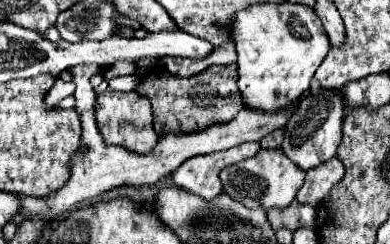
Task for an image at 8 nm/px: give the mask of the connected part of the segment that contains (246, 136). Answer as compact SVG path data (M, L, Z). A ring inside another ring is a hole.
M82 64L82 66L74 66L72 68L72 76L74 76L74 84L76 84L76 112L80 114L82 120L82 144L86 146L84 150L76 152L74 158L70 158L70 178L66 180L66 184L58 190L54 190L52 194L44 196L44 198L32 198L26 194L20 194L20 216L22 218L32 218L32 216L40 216L44 222L44 228L50 228L56 220L60 220L76 202L82 200L92 200L104 192L108 192L110 188L116 186L140 186L140 184L156 184L160 178L172 174L178 166L182 166L188 158L192 156L202 156L202 154L212 154L212 152L220 152L232 146L238 146L242 142L258 142L262 136L266 136L272 130L284 128L286 122L290 120L290 116L298 110L298 102L292 104L290 108L282 108L276 112L262 112L256 108L242 108L236 118L232 118L232 122L224 122L224 124L212 124L200 132L166 132L158 138L158 144L146 152L146 154L136 154L130 150L124 150L122 146L112 146L106 144L106 140L102 138L102 132L96 126L96 118L94 114L90 114L90 106L94 106L94 88L90 86L90 76L98 72L98 66L94 64Z

